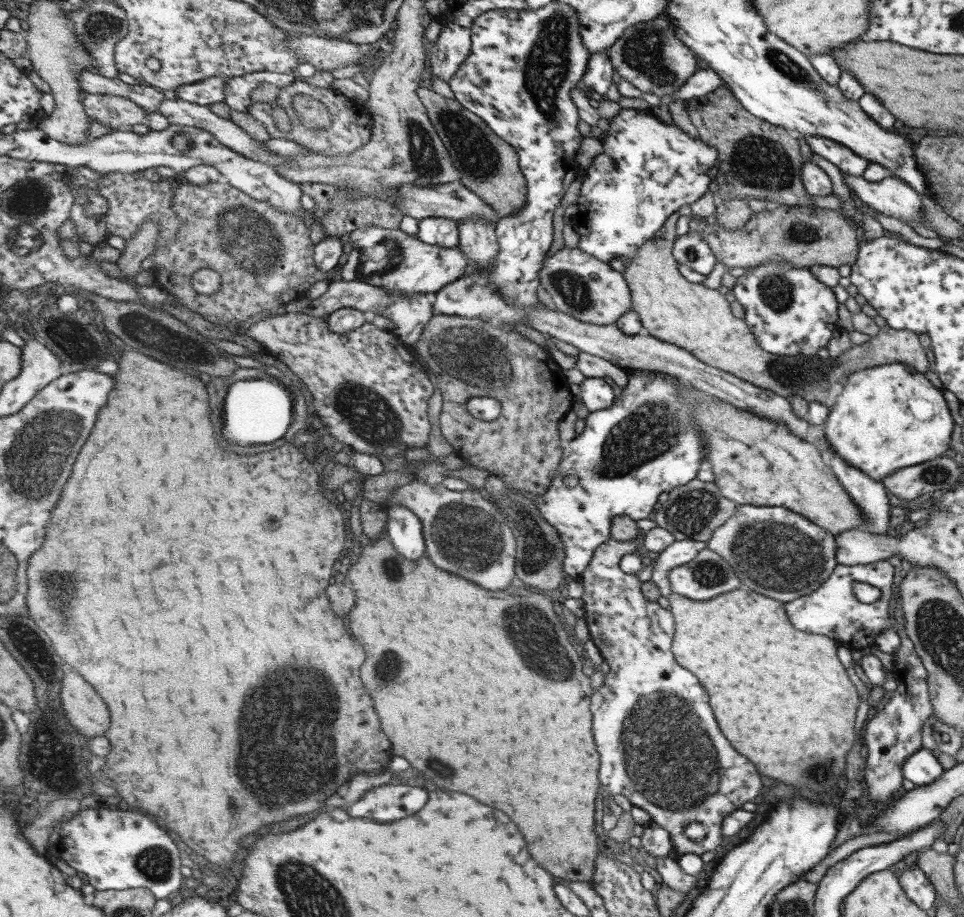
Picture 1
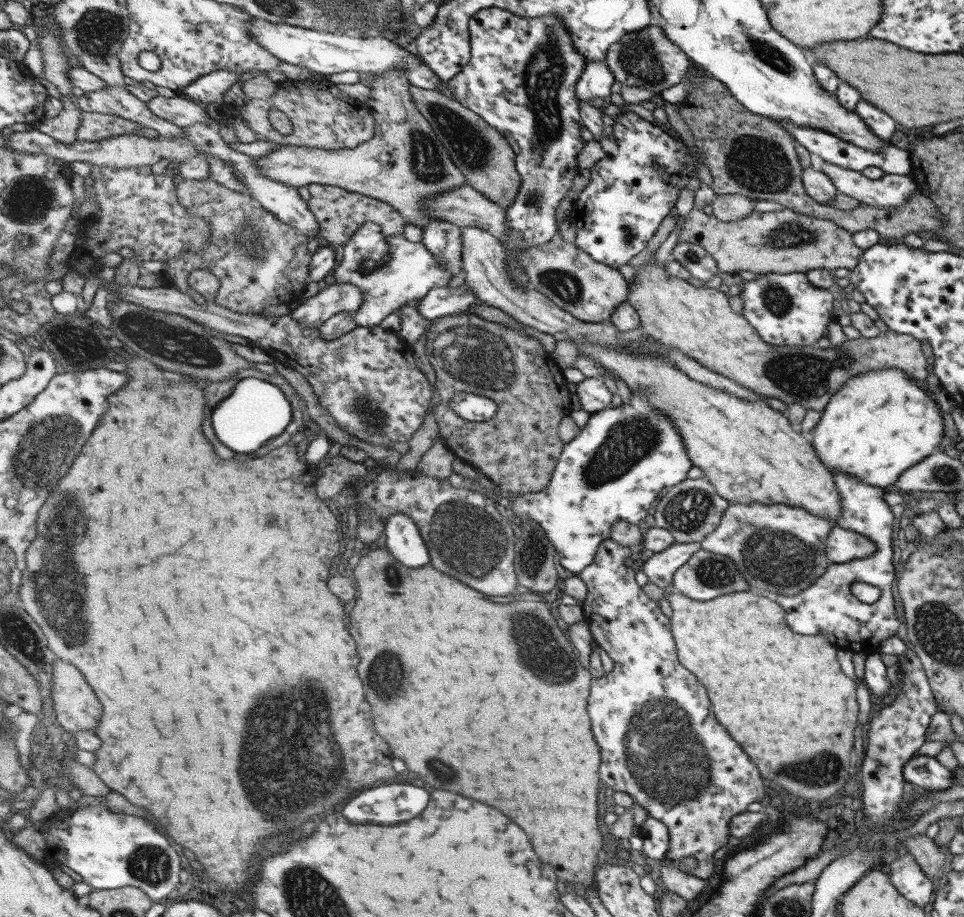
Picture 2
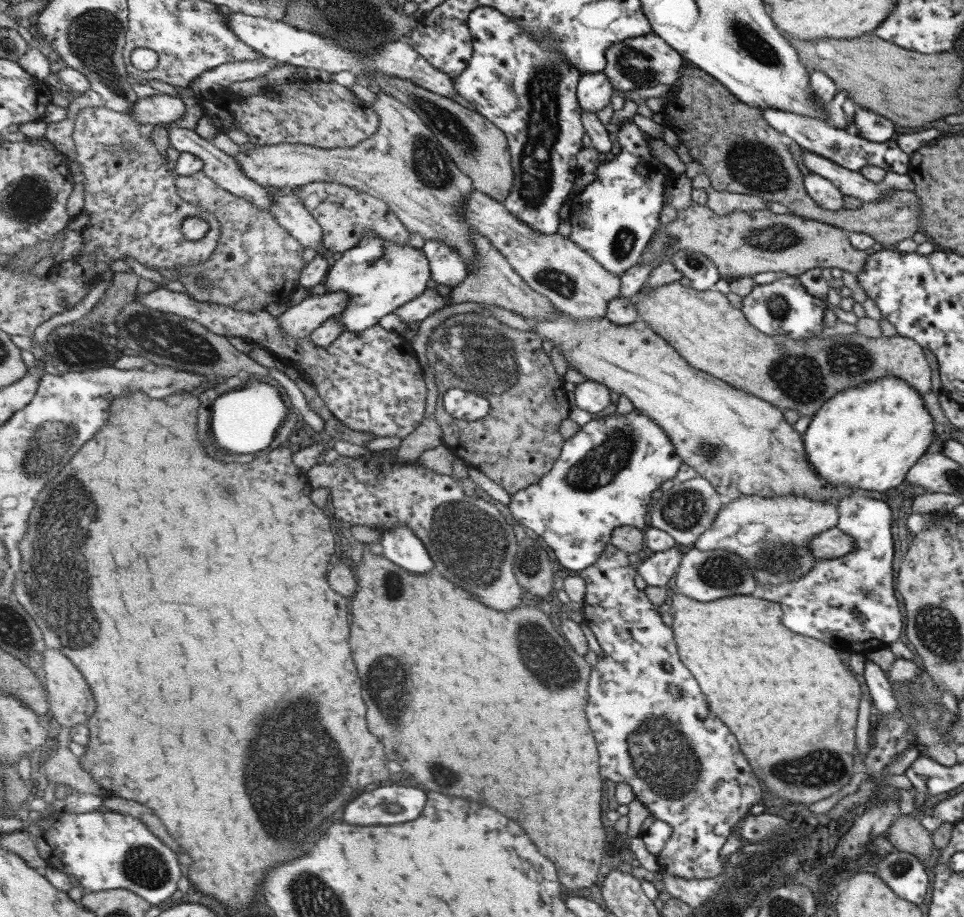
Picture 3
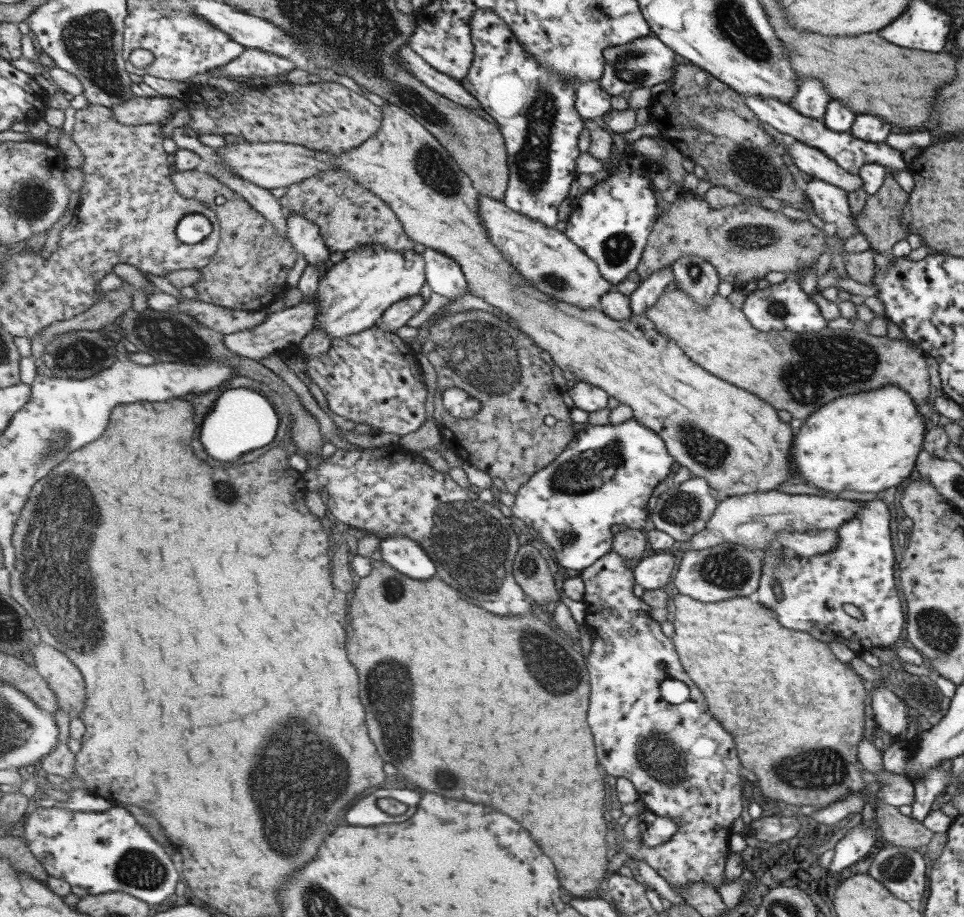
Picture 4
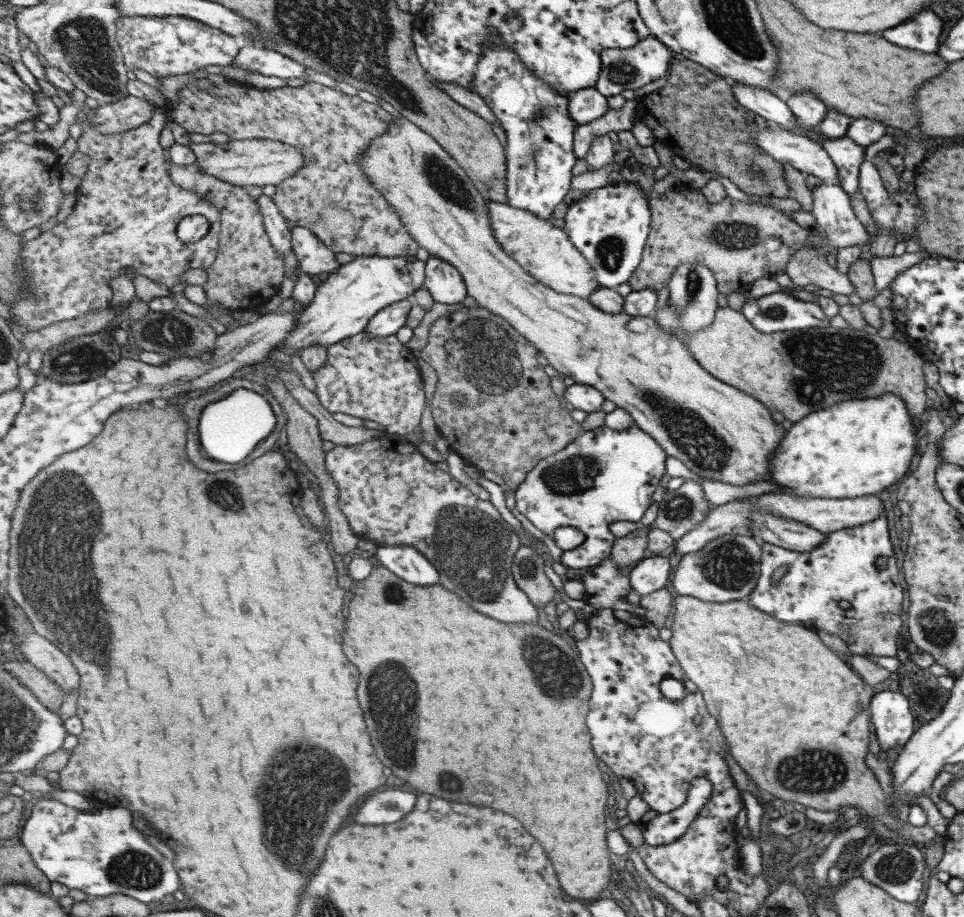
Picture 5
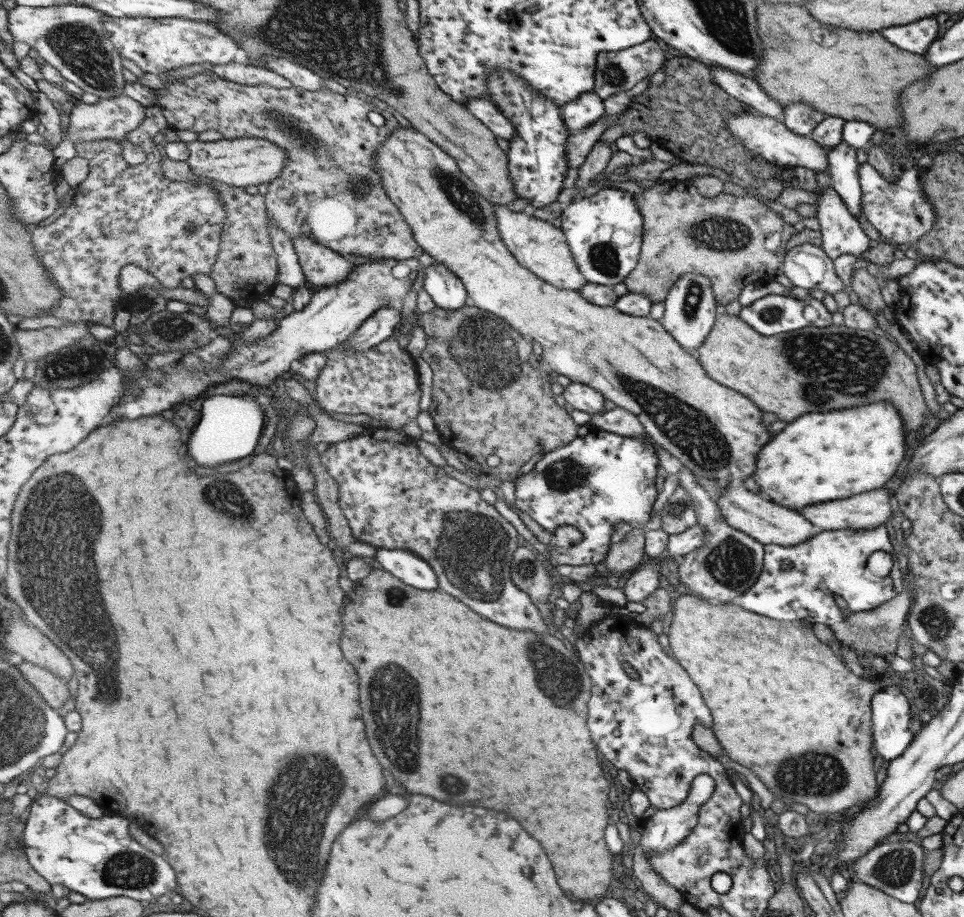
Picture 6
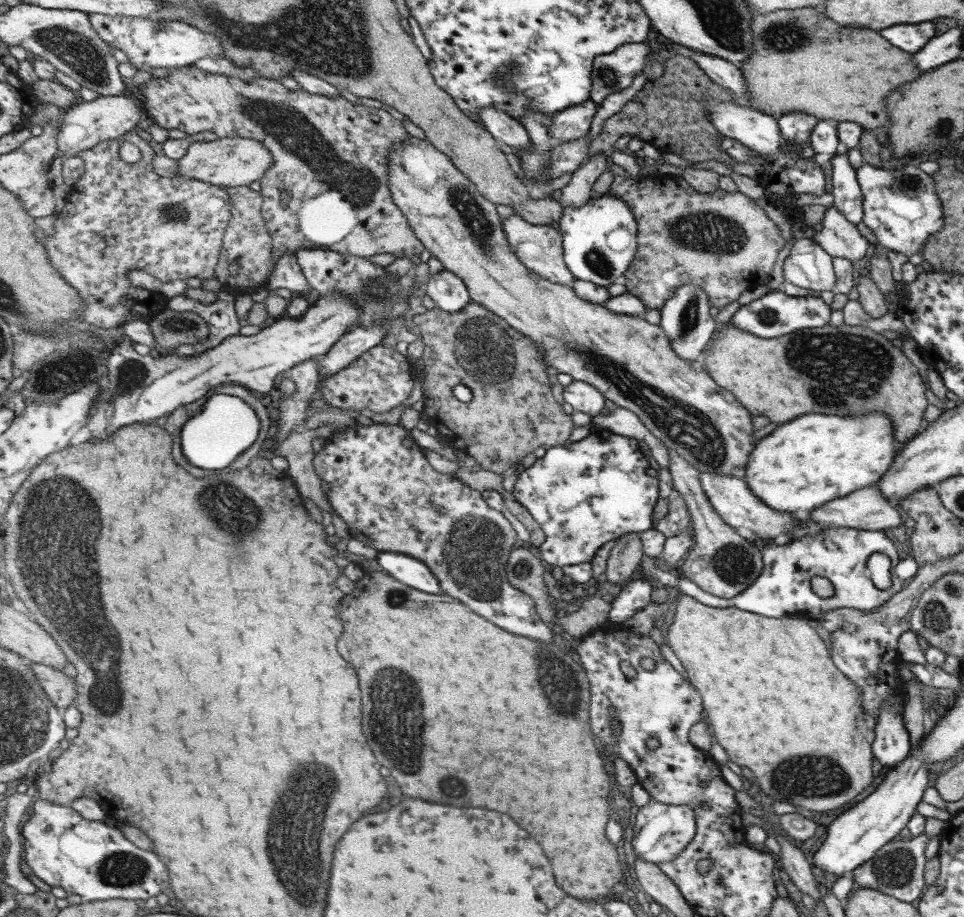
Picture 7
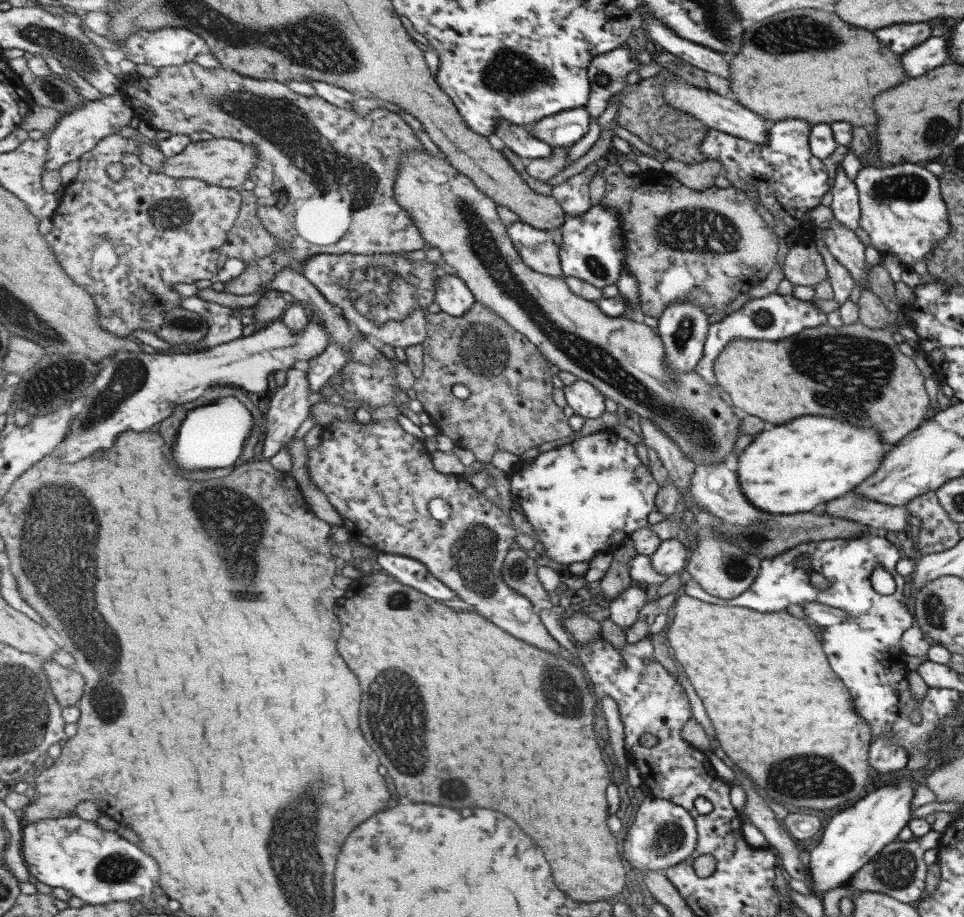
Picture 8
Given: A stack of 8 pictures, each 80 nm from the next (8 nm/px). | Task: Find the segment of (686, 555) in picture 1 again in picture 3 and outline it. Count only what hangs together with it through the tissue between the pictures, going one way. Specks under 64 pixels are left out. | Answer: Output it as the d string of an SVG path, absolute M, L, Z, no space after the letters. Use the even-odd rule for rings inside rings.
M672 547L668 550L654 553L641 562L636 574L645 582L646 586L664 586L677 571L683 554Z

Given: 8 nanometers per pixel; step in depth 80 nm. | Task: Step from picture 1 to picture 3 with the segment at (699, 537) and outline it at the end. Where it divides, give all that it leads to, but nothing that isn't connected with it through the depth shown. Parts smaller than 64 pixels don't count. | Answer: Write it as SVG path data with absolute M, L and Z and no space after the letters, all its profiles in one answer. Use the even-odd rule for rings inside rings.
M694 476L689 480L677 481L664 487L661 497L654 501L650 510L647 526L666 532L673 538L674 543L693 544L697 537L713 524L722 505L715 489L704 478Z

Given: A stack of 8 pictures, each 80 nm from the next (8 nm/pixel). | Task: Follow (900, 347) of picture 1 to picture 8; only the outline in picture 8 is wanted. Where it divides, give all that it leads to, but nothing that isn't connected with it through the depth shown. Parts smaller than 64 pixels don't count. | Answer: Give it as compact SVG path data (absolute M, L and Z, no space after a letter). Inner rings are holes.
M860 322L850 325L842 325L839 327L829 327L829 325L819 325L813 328L803 329L789 338L783 338L783 340L777 340L777 342L767 342L759 340L729 340L720 351L719 354L713 359L712 372L714 373L714 379L717 386L724 392L726 399L732 403L735 408L741 408L743 412L751 414L751 416L757 416L761 420L764 420L769 426L771 424L781 424L781 422L787 422L791 418L797 418L797 416L803 416L803 414L821 414L821 416L827 416L827 418L837 418L841 422L849 422L849 424L855 424L855 426L875 426L877 432L886 446L891 446L895 442L899 442L906 434L909 434L912 430L915 430L921 425L930 415L929 401L925 388L923 387L924 377L915 363L913 363L913 357L907 357L897 349L897 344L892 340L892 333L889 328L883 329L870 329Z

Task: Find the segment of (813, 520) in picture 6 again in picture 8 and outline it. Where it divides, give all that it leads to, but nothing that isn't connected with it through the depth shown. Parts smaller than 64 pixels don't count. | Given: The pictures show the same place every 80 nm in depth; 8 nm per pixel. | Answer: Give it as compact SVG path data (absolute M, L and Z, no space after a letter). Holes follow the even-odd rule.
M845 493L832 501L826 502L822 510L833 518L855 521L883 531L901 534L909 525L910 514L904 505L889 506L865 498L859 493Z

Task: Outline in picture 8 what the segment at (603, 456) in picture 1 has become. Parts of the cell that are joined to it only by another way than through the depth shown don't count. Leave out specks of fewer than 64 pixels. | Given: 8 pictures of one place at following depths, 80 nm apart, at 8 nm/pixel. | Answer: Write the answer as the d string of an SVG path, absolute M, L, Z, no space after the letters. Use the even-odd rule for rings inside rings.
M611 427L600 430L590 435L585 435L579 439L575 439L567 445L553 447L549 451L540 453L531 463L523 465L523 468L514 473L510 479L511 482L511 496L515 503L518 503L524 514L527 516L530 523L536 529L541 543L544 546L547 558L560 563L563 566L575 564L575 562L591 561L599 552L603 550L610 550L611 552L618 547L618 544L625 540L634 530L647 527L647 514L653 510L653 498L657 492L657 484L651 480L649 474L635 474L633 468L641 466L639 458L635 456L635 448L633 444L627 444L623 438L617 436L617 432Z

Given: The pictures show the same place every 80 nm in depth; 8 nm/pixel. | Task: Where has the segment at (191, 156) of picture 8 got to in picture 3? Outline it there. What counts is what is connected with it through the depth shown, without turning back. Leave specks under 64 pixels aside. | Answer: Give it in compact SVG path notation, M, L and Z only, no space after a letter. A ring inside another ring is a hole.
M378 90L376 91L376 94L378 97L374 102L374 106L381 117L380 129L377 133L374 134L372 138L369 138L367 141L363 141L360 145L354 147L341 147L336 149L322 149L311 145L287 143L265 146L255 145L255 148L247 151L241 151L234 157L241 165L242 170L247 173L247 176L249 176L251 180L258 182L264 187L285 188L285 186L289 186L291 188L295 188L295 186L305 186L311 182L341 182L344 183L345 186L356 188L357 191L361 191L361 193L366 193L373 197L379 198L380 200L383 200L385 203L387 203L392 211L405 223L405 226L408 227L410 233L423 235L427 241L429 239L439 239L445 241L447 244L449 244L449 246L457 249L462 254L462 257L466 260L468 270L470 271L472 269L472 266L476 264L476 258L478 257L476 246L474 246L474 242L472 242L472 234L477 232L466 221L466 218L464 218L463 214L465 204L469 202L469 197L471 197L472 194L476 191L475 187L473 186L472 178L468 174L465 174L464 171L462 171L460 167L457 166L457 163L451 158L449 151L443 146L443 143L439 139L437 139L437 136L433 133L433 130L429 129L427 121L424 120L420 114L417 114L416 110L413 110L412 107L408 107L407 105L399 102L399 100L395 98L395 96L391 96L391 94L387 94L387 92ZM558 312L548 320L523 318L536 327L535 333L545 338L547 344L559 346L569 368L580 370L589 380L603 383L618 395L626 396L635 411L647 415L668 435L680 455L682 463L693 468L697 476L704 478L720 496L722 504L741 496L770 495L802 496L809 500L829 501L833 486L816 473L806 461L802 435L788 424L781 409L746 391L693 368L681 358L671 344L665 343L643 319L617 326L607 317L579 320Z

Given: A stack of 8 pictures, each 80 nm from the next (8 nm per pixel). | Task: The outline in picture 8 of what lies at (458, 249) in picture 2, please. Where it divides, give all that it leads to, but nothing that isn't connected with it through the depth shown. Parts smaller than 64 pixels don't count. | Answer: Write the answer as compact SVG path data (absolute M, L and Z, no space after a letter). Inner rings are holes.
M457 274L441 275L436 280L435 293L440 310L456 317L467 314L477 302L468 283Z

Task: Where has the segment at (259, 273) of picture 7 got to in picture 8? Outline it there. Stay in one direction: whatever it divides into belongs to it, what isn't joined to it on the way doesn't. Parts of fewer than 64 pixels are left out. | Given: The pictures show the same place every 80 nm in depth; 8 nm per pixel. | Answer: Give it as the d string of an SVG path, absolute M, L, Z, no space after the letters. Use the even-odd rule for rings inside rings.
M242 190L243 196L240 217L235 226L228 232L228 240L220 254L220 268L229 258L238 258L244 262L255 262L269 256L279 246L279 239L269 234L257 216L260 207L257 196L251 190Z

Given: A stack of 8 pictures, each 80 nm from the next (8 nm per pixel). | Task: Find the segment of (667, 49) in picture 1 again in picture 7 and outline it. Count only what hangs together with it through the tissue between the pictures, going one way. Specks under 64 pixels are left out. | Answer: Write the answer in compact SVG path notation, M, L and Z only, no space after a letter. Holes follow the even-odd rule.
M645 43L624 44L615 50L615 52L600 54L593 64L593 90L590 99L595 104L601 106L611 94L616 94L625 88L631 87L631 80L642 73L647 62L652 62L649 54L649 44Z

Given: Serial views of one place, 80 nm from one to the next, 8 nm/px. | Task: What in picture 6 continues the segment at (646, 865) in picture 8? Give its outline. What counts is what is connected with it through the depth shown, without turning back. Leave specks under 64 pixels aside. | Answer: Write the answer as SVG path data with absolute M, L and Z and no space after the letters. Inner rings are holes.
M697 775L692 778L687 796L684 801L677 806L665 808L665 810L647 808L638 817L635 823L634 830L639 833L639 844L644 852L665 852L667 849L672 849L681 840L685 839L690 833L690 830L698 823L698 810L700 804L703 804L713 792L714 780L707 775Z

